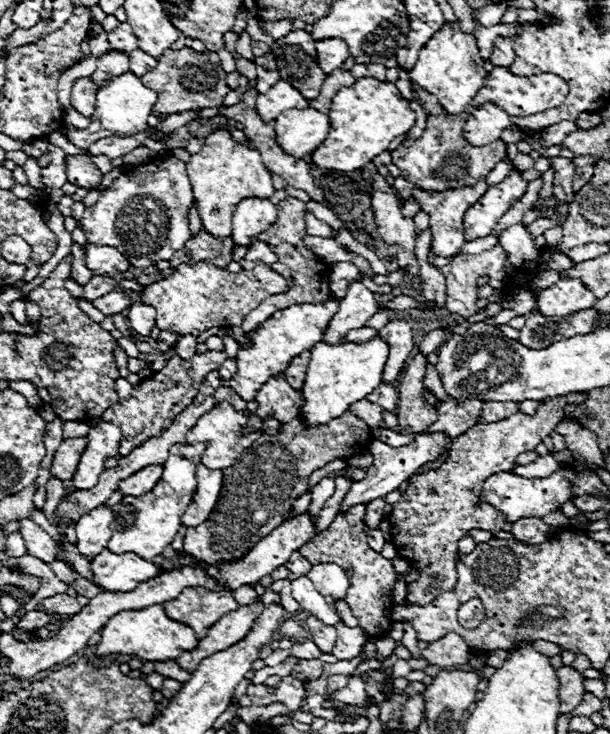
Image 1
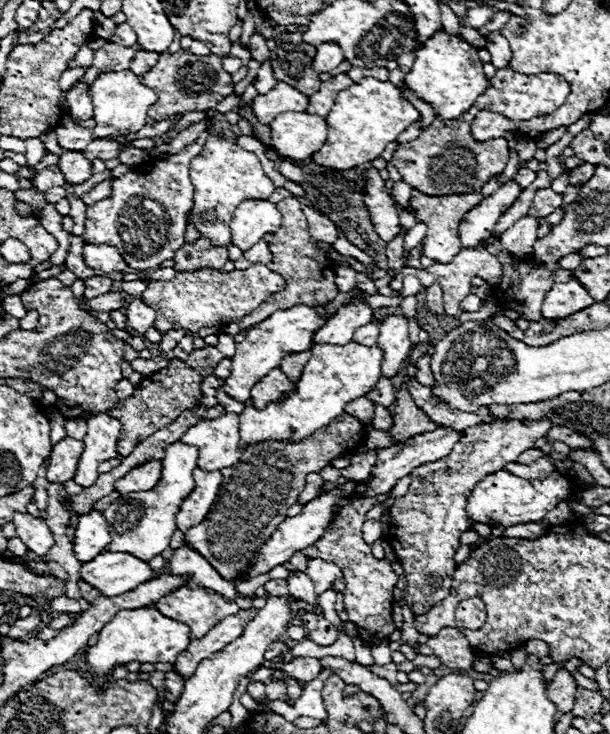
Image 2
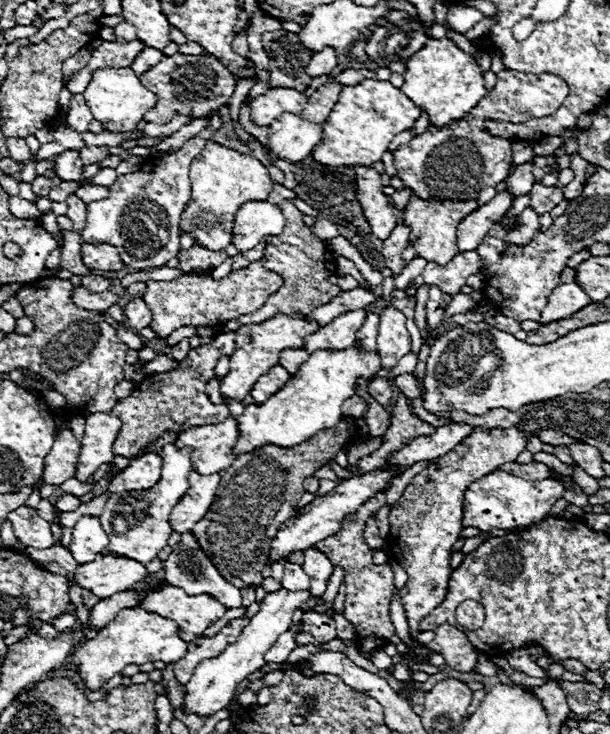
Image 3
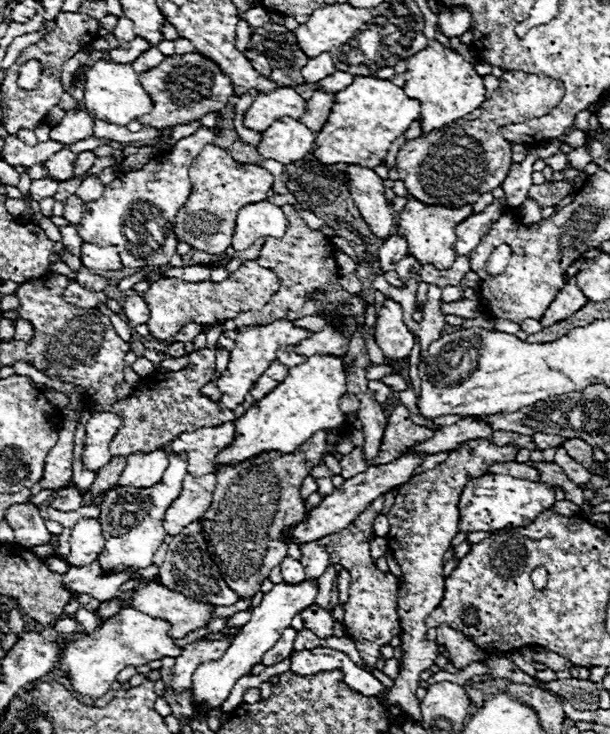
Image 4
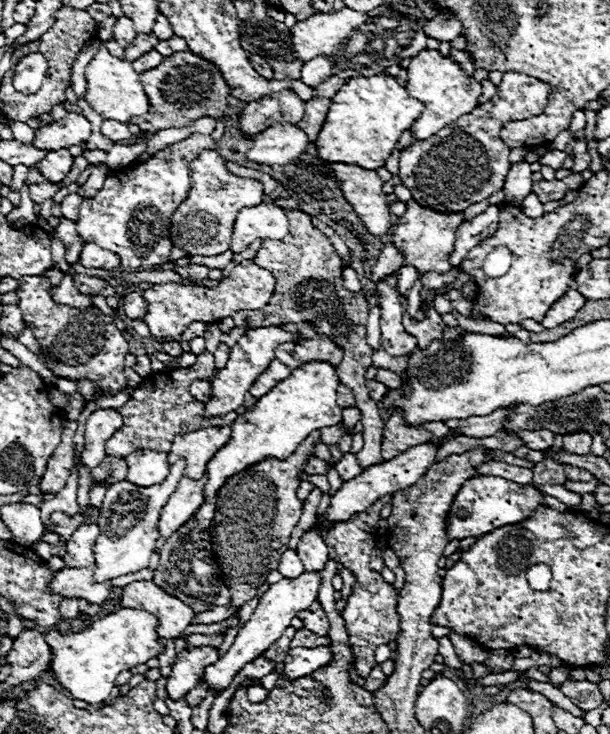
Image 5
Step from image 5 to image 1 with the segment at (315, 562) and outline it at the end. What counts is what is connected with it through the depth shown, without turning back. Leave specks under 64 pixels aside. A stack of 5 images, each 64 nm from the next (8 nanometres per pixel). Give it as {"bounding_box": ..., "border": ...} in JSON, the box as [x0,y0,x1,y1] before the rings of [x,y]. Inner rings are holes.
{"bounding_box":[306,564,348,600],"border":[[[314,564],[312,570],[306,574],[312,584],[316,584],[316,590],[322,596],[334,596],[336,600],[344,600],[348,592],[348,576],[338,564]]]}

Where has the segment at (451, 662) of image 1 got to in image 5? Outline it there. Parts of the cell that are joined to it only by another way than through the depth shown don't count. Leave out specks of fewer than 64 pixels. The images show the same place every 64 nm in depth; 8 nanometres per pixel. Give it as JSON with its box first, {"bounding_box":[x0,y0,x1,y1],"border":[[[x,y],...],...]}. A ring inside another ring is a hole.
{"bounding_box":[450,634,488,664],"border":[[[450,634],[450,640],[454,644],[454,650],[456,650],[456,656],[466,662],[466,664],[474,664],[474,662],[486,662],[488,658],[488,652],[476,644],[474,640],[466,638],[466,636],[460,636],[460,634]]]}

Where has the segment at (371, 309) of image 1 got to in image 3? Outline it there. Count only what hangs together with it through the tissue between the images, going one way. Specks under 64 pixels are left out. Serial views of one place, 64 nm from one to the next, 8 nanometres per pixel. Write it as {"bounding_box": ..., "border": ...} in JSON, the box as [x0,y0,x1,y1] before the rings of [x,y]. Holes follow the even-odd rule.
{"bounding_box":[304,310,366,354],"border":[[[354,310],[340,314],[330,324],[318,328],[308,340],[304,340],[304,348],[308,354],[316,350],[344,350],[350,348],[356,340],[356,332],[364,324],[366,310]]]}

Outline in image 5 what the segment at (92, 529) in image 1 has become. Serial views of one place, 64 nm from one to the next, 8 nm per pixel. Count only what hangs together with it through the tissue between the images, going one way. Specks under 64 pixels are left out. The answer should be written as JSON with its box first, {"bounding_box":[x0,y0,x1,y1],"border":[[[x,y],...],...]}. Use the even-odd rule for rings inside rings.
{"bounding_box":[64,524,100,568],"border":[[[82,524],[66,542],[64,564],[70,568],[88,568],[94,564],[94,544],[100,528],[96,524]]]}

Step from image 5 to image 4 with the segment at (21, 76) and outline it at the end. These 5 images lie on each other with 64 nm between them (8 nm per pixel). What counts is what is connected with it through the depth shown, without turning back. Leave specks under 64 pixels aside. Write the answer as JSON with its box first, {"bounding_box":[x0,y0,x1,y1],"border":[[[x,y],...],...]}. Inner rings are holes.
{"bounding_box":[18,60,44,90],"border":[[[28,60],[26,64],[22,64],[20,74],[18,74],[18,86],[22,90],[32,90],[38,86],[40,76],[42,76],[44,66],[40,64],[40,60]]]}

